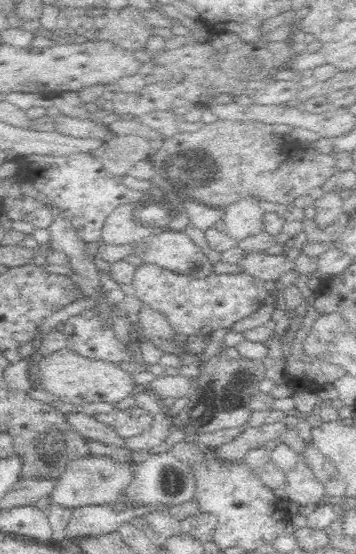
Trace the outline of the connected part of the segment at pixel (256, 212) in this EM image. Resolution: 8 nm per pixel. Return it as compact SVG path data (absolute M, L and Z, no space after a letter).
M249 196L229 204L223 216L225 233L239 243L243 243L245 237L264 231L263 215L265 212L259 205L260 200Z

